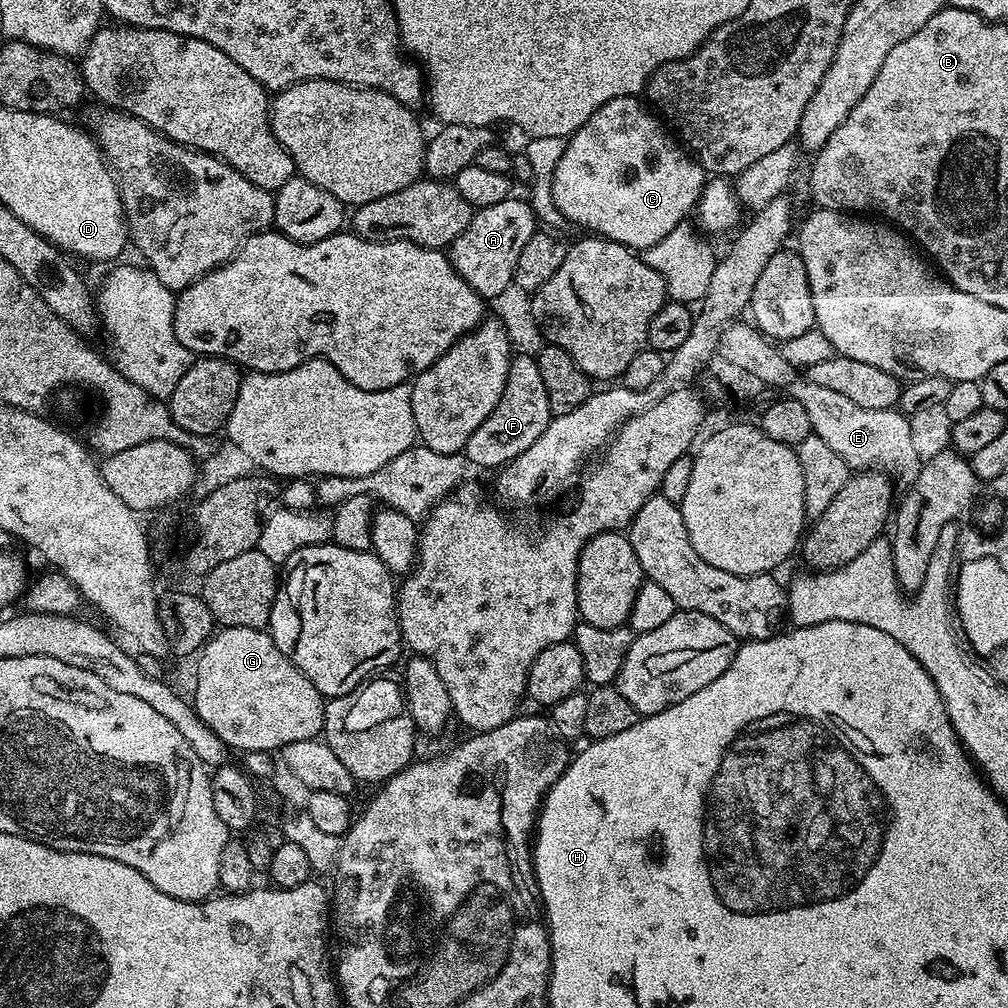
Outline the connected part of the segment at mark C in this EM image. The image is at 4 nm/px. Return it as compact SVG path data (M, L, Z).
M623 96L622 98L608 100L598 110L594 110L594 114L590 114L587 122L572 136L567 137L565 153L562 154L562 158L558 158L558 166L550 178L552 182L552 197L556 203L556 208L564 215L565 221L569 225L577 224L580 228L588 228L584 230L603 239L624 244L633 250L643 250L654 246L654 242L662 242L662 238L666 238L666 234L670 234L670 230L674 230L674 226L685 223L693 215L696 205L700 203L700 195L704 193L704 185L706 183L706 173L700 161L689 155L671 135L668 137L664 133L665 125L655 115L653 115L654 117L648 116L647 110L638 101L639 99L636 96Z

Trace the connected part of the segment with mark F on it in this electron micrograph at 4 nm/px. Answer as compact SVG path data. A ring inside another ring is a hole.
M513 355L512 365L506 378L506 390L502 390L502 398L498 398L498 406L490 410L486 422L470 434L466 442L463 454L467 457L467 463L480 468L492 468L499 470L506 464L511 464L546 430L546 426L552 421L550 402L546 398L546 386L542 382L542 370L538 370L536 356Z

